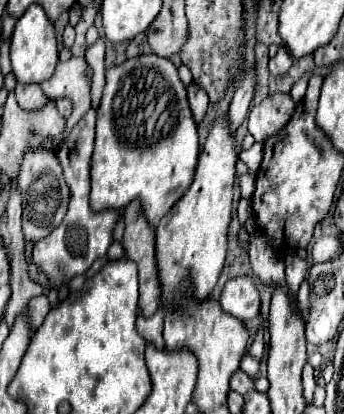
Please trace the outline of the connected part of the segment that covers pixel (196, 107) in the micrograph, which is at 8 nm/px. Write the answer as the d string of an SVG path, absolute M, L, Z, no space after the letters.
M197 82L187 86L187 96L189 96L189 104L191 104L191 110L193 110L195 122L199 122L207 112L209 96L205 94L205 90L201 90L201 86L197 86Z

